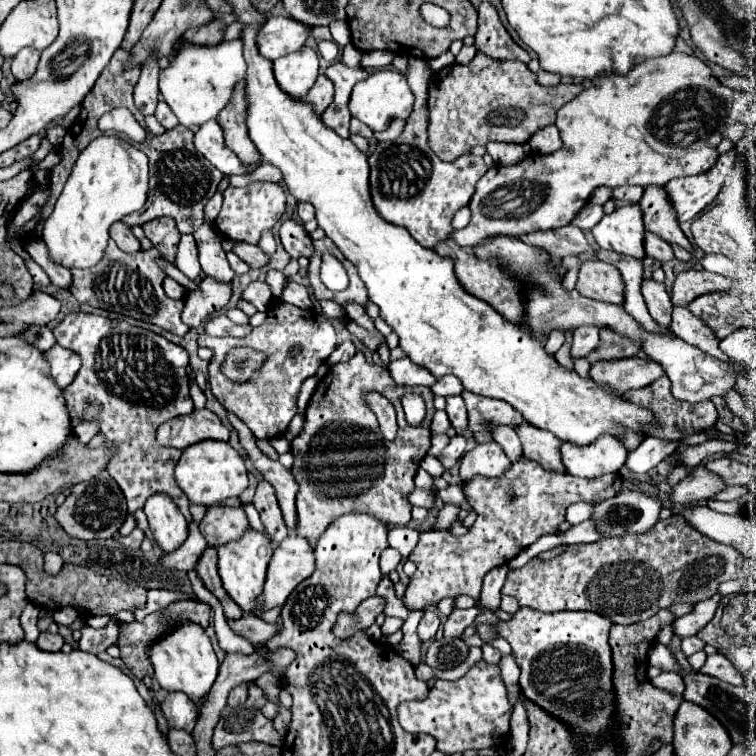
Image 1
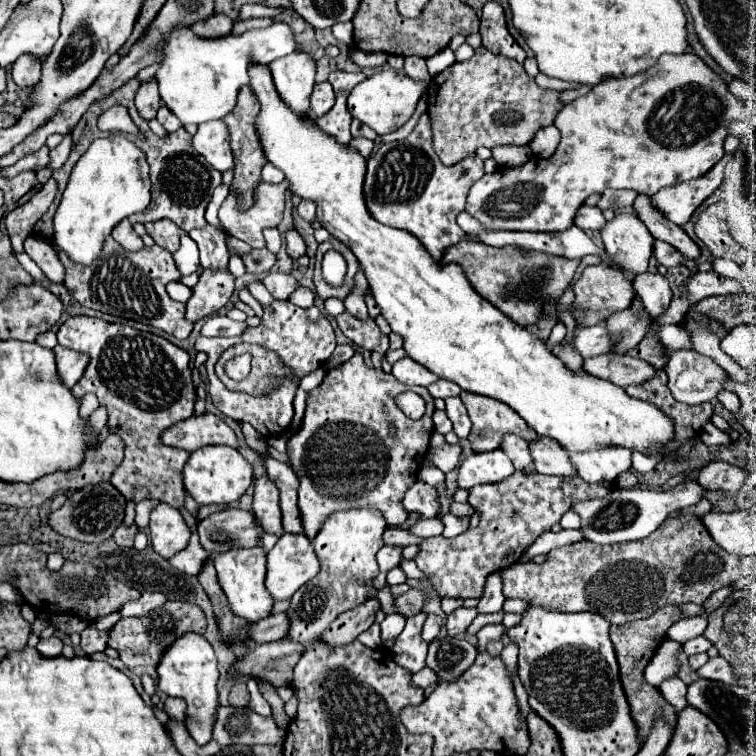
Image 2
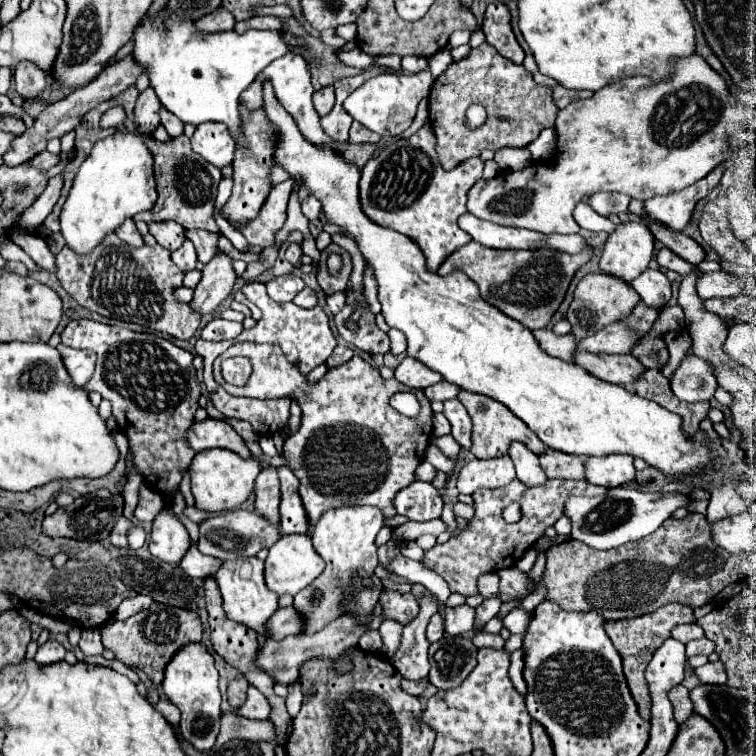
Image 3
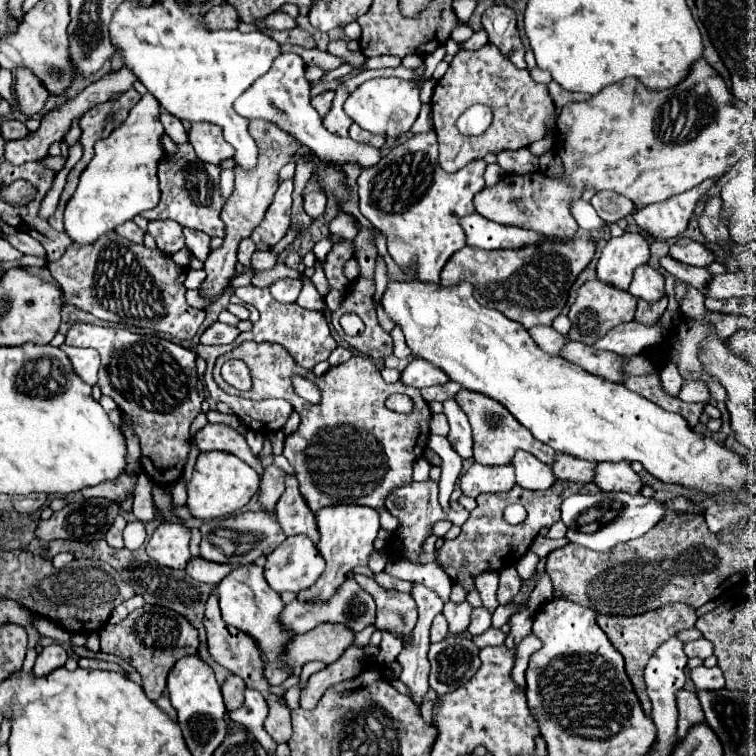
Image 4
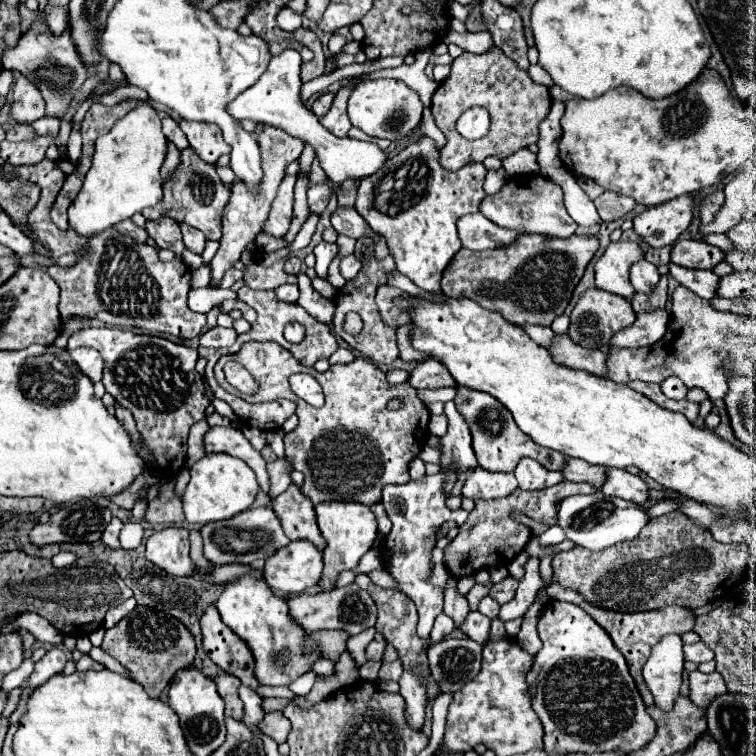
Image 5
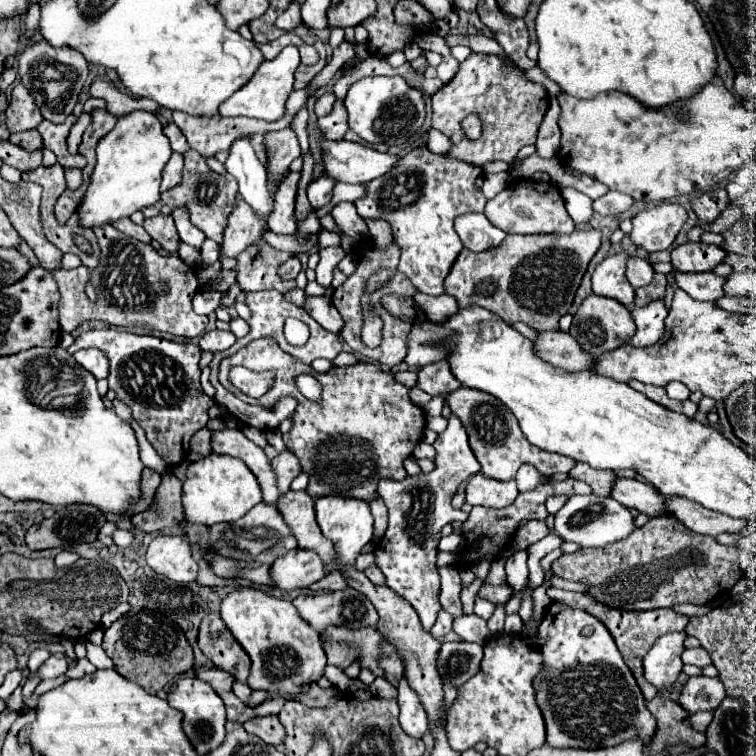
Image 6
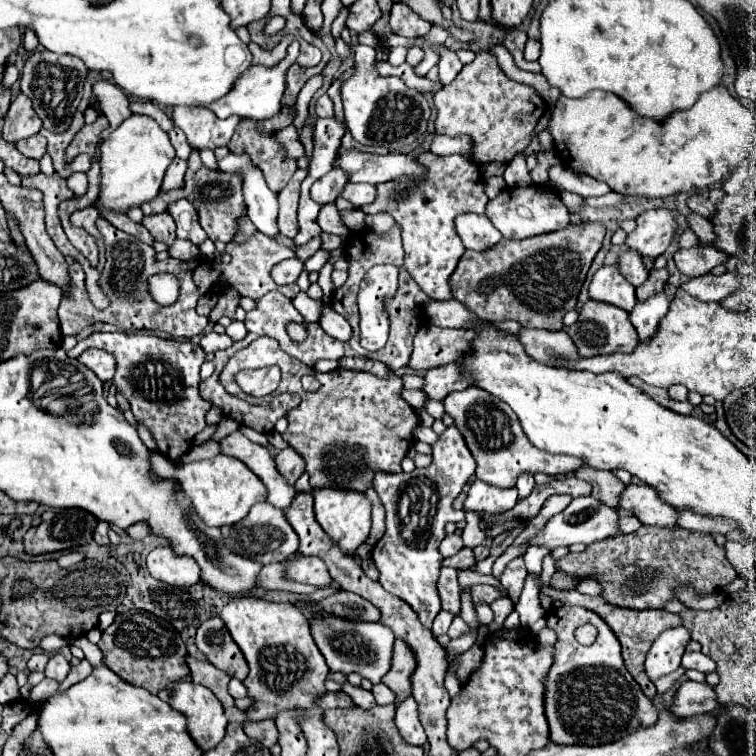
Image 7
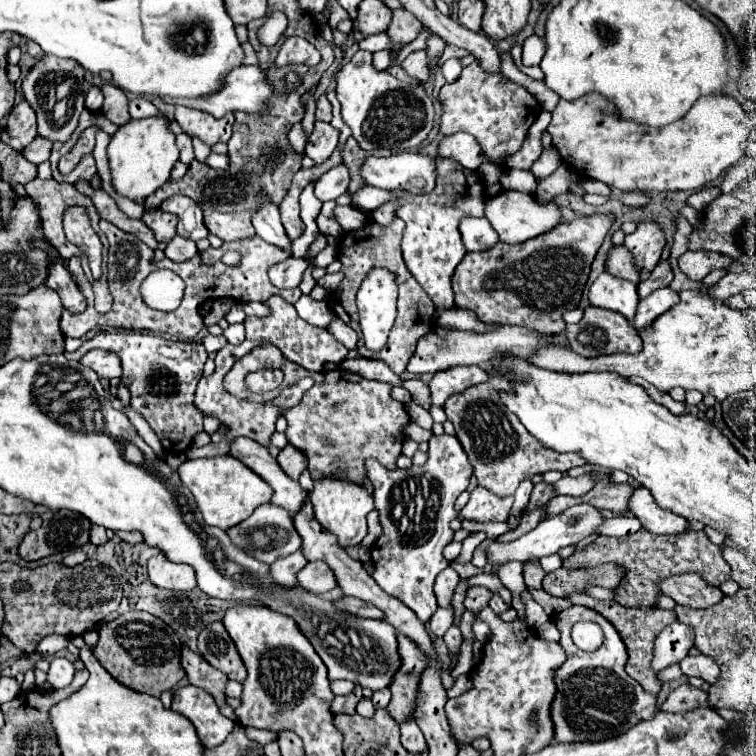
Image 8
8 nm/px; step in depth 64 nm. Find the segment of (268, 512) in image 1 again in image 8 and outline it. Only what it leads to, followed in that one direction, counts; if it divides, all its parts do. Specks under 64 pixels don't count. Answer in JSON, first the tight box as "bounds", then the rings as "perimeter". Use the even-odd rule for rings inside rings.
{"bounds":[278,444,308,480],"perimeter":[[[286,444],[282,450],[280,450],[280,454],[278,454],[278,464],[282,466],[282,470],[286,472],[286,474],[290,474],[294,480],[298,480],[298,476],[304,472],[304,468],[308,466],[308,460],[306,460],[306,456],[298,450],[298,448],[294,448],[292,444]]]}

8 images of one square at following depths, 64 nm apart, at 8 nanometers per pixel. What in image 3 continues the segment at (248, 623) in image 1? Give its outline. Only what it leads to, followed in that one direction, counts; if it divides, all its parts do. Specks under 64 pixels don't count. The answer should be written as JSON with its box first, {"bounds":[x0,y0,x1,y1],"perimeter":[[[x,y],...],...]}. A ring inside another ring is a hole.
{"bounds":[266,606,302,640],"perimeter":[[[294,606],[288,608],[280,608],[266,624],[266,628],[270,630],[270,638],[274,640],[282,640],[290,634],[300,634],[302,632],[302,614],[296,612]]]}

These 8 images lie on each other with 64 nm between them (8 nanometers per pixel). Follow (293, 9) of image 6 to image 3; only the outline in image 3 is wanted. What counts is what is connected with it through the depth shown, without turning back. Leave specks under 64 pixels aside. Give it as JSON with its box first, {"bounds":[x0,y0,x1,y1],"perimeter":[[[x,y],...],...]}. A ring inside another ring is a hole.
{"bounds":[236,16,284,32],"perimeter":[[[254,16],[250,20],[242,20],[242,22],[236,22],[236,32],[246,32],[246,30],[282,30],[284,28],[284,22],[282,18],[276,18],[276,16]]]}

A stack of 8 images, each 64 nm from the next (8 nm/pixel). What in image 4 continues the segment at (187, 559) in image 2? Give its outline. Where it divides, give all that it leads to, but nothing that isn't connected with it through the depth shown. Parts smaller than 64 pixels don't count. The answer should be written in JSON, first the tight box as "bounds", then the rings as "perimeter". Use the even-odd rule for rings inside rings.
{"bounds":[186,558,234,584],"perimeter":[[[198,558],[198,560],[190,560],[186,572],[194,578],[194,580],[200,580],[200,582],[208,582],[208,584],[218,584],[226,574],[228,570],[234,570],[232,564],[216,564],[216,562],[208,562],[204,558]]]}

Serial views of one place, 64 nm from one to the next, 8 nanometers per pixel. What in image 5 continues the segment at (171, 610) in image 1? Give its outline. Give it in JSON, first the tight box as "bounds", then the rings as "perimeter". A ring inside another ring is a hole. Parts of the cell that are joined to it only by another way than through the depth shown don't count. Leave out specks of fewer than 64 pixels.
{"bounds":[102,606,196,698],"perimeter":[[[136,606],[116,626],[106,630],[102,650],[130,672],[130,680],[138,682],[152,698],[158,698],[178,670],[192,666],[196,644],[180,620],[166,616],[164,612],[156,612],[154,608]]]}

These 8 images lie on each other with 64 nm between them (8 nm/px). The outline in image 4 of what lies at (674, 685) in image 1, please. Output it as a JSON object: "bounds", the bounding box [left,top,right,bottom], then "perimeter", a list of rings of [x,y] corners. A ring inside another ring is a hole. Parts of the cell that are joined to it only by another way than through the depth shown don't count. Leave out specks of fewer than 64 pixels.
{"bounds":[676,689,704,744],"perimeter":[[[685,689],[678,690],[676,692],[676,704],[678,711],[676,744],[678,744],[694,724],[704,722],[704,716],[702,716],[702,708],[694,692]]]}

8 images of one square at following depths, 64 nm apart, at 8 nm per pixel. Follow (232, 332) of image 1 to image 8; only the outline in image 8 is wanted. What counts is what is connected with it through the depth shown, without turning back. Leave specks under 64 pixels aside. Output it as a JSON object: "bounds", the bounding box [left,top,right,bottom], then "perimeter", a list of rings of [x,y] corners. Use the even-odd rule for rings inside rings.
{"bounds":[202,334,228,354],"perimeter":[[[208,334],[208,336],[204,336],[202,344],[204,344],[204,348],[206,348],[208,354],[216,354],[216,352],[218,352],[220,348],[224,348],[228,342],[226,342],[224,336],[212,336],[212,334]]]}

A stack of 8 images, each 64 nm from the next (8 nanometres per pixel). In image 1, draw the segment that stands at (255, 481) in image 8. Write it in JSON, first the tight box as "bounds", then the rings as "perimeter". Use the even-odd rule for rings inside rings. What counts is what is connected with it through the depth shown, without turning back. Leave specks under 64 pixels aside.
{"bounds":[176,440,248,506],"perimeter":[[[204,440],[188,446],[176,466],[176,482],[186,492],[188,500],[202,506],[218,504],[230,496],[238,498],[248,488],[248,468],[242,456],[228,444],[216,440]]]}

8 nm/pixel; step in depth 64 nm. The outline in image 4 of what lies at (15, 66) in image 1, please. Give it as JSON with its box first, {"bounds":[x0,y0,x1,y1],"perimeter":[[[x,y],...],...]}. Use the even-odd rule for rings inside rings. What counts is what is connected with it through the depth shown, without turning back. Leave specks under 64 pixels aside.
{"bounds":[14,68,48,118],"perimeter":[[[26,68],[16,70],[14,92],[16,92],[16,100],[18,100],[18,110],[24,116],[32,118],[36,114],[42,114],[46,100],[48,100],[48,90],[30,70],[26,70]]]}

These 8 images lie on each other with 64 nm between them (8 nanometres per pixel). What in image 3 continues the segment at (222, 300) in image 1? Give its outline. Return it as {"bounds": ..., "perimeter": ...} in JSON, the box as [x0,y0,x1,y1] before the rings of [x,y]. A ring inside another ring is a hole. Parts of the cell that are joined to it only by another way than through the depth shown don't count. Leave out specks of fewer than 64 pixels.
{"bounds":[190,252,236,314],"perimeter":[[[218,252],[218,256],[204,266],[202,274],[204,276],[194,290],[194,300],[190,306],[200,314],[212,314],[232,292],[232,286],[236,282],[232,256],[228,252]]]}

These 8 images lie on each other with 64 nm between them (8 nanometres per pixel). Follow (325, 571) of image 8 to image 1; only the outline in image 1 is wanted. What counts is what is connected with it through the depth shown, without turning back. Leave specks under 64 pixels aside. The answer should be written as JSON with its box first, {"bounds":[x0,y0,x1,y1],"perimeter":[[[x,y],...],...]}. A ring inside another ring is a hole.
{"bounds":[260,534,314,610],"perimeter":[[[298,534],[286,536],[286,540],[274,548],[272,556],[264,592],[260,596],[264,610],[282,606],[290,592],[314,572],[314,550],[308,540]]]}

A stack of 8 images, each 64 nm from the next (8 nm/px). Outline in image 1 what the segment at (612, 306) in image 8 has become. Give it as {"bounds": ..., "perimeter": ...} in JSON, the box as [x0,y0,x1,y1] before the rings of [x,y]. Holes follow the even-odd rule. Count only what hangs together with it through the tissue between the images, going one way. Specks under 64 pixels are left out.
{"bounds":[592,204,646,260],"perimeter":[[[626,204],[612,214],[604,216],[594,228],[592,234],[600,248],[614,250],[618,254],[644,260],[644,236],[646,228],[642,222],[642,210],[638,204]]]}

